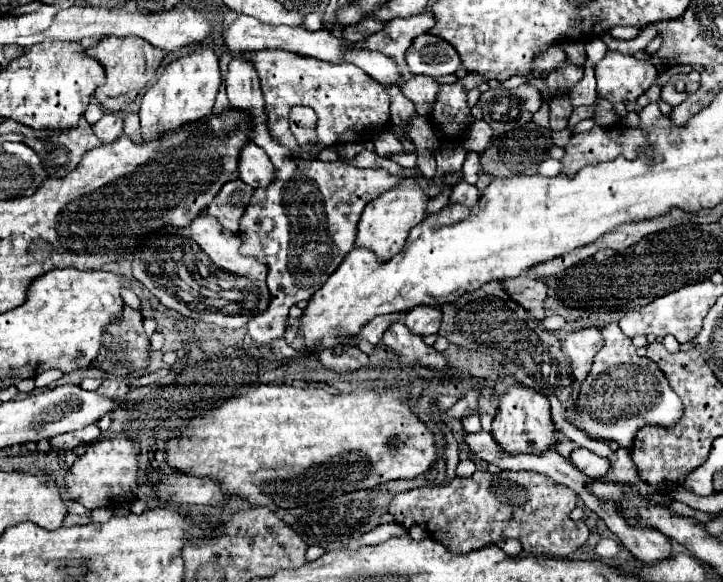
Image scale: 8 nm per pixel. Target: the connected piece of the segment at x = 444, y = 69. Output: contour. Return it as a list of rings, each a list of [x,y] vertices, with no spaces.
[[[425,33],[419,35],[405,53],[405,61],[413,73],[441,77],[457,73],[461,69],[461,59],[457,51],[443,39]]]

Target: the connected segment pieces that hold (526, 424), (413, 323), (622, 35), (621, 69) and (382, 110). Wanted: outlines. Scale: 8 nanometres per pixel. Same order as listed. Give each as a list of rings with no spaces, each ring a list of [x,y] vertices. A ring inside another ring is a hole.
[[[521,383],[511,385],[499,397],[499,409],[493,419],[491,433],[495,441],[509,453],[541,453],[551,449],[555,443],[555,429],[549,413],[549,399]]]
[[[419,305],[405,313],[405,325],[415,335],[433,335],[439,331],[441,323],[441,311],[431,305]]]
[[[614,27],[610,34],[615,39],[635,39],[639,35],[639,29],[635,27]]]
[[[607,51],[595,65],[595,77],[599,97],[609,99],[611,103],[621,103],[635,101],[643,95],[657,77],[657,69],[649,61]]]
[[[253,51],[245,53],[249,61],[253,61],[259,79],[261,79],[261,91],[265,97],[265,113],[267,113],[267,127],[279,145],[287,147],[289,151],[297,153],[301,159],[317,159],[319,151],[343,143],[365,143],[369,137],[381,133],[385,127],[389,127],[391,115],[389,115],[389,95],[369,77],[365,71],[351,63],[327,63],[313,57],[301,57],[287,51]],[[295,105],[307,105],[317,115],[317,143],[311,151],[303,151],[297,139],[293,137],[287,113]]]

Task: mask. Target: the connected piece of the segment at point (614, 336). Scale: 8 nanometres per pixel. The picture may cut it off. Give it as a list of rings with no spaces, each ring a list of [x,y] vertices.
[[[617,323],[601,329],[605,345],[593,359],[587,379],[581,383],[573,409],[565,417],[577,429],[593,439],[615,441],[619,447],[631,447],[633,437],[645,425],[673,427],[683,417],[683,401],[671,389],[659,365],[647,357],[639,357],[631,339],[623,335]]]

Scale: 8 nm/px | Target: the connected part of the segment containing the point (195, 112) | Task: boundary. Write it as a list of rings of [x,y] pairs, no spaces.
[[[203,43],[191,53],[181,55],[175,61],[167,63],[157,83],[147,89],[141,101],[139,117],[141,117],[143,139],[155,139],[163,131],[171,131],[181,127],[183,123],[207,117],[213,109],[219,85],[221,85],[221,69],[215,45]]]

